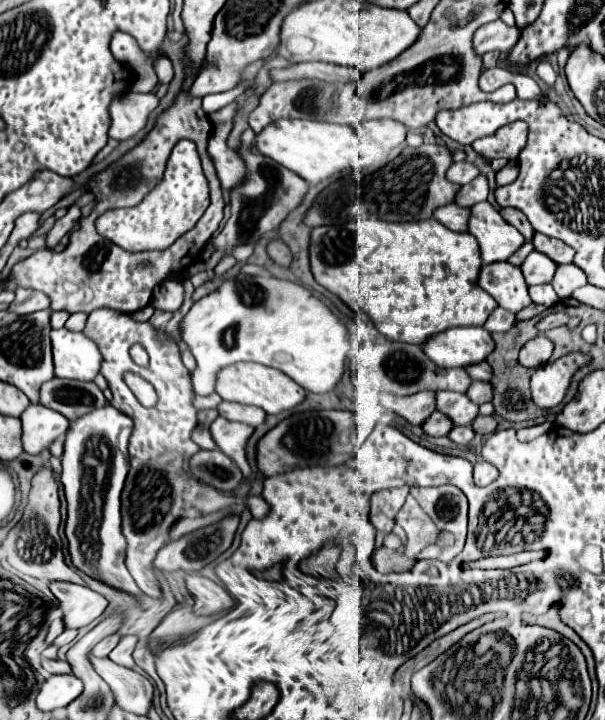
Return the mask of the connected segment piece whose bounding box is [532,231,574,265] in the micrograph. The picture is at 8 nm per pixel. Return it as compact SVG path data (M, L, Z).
M534 233L534 239L532 239L532 245L536 251L548 255L552 261L556 263L570 263L572 257L574 257L574 251L560 239L552 239L548 235L542 235L542 233Z

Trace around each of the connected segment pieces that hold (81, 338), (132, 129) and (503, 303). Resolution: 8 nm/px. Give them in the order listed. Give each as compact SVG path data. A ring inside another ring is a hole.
M54 329L54 373L64 379L92 381L102 365L102 353L98 345L84 333L72 333L68 329Z
M126 93L110 105L110 137L112 139L130 139L140 129L144 129L148 115L158 107L160 99L154 93Z
M490 263L480 271L480 287L486 289L500 307L518 313L532 303L520 267L510 263Z

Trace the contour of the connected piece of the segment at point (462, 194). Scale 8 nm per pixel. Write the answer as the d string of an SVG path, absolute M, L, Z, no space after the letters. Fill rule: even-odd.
M478 175L472 183L464 185L458 195L456 195L456 201L460 207L472 207L480 201L486 201L488 197L488 179L484 175Z

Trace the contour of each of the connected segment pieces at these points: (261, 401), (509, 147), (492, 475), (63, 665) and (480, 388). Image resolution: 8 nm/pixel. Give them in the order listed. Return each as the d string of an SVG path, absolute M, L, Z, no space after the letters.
M236 363L236 365L230 365L228 369L222 369L220 377L216 379L216 393L224 401L254 405L264 409L266 413L288 411L306 399L306 391L298 383L288 379L282 371L276 371L260 363Z
M514 121L510 125L504 125L502 129L498 129L494 135L484 137L482 141L474 141L472 147L476 153L480 153L482 157L506 157L506 159L516 159L520 155L520 151L526 145L526 133L528 133L528 125L524 121Z
M478 461L476 465L474 465L474 481L476 481L476 485L480 485L480 487L486 487L486 485L490 485L492 481L496 481L498 479L498 469L492 465L492 463L488 463L488 461Z
M44 659L42 667L48 673L70 673L70 665L66 661L58 661L58 659Z
M474 381L466 393L476 405L482 405L482 403L488 403L492 401L492 385L490 383L480 383L480 381Z

